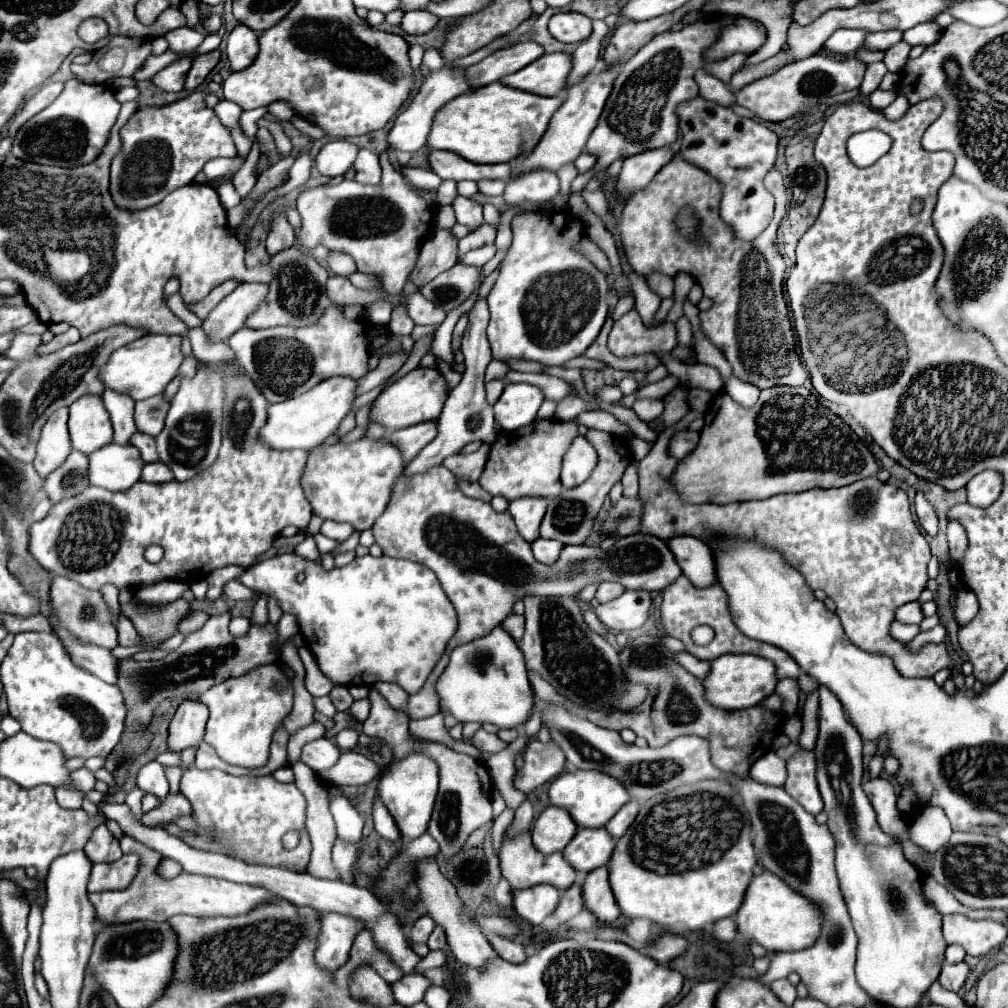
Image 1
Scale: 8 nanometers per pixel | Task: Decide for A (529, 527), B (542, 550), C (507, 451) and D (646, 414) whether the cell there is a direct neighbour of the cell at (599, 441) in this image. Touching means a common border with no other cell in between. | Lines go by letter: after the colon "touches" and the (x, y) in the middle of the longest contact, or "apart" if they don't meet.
A: touches (543, 516)
B: touches (552, 539)
C: touches (556, 496)
D: apart

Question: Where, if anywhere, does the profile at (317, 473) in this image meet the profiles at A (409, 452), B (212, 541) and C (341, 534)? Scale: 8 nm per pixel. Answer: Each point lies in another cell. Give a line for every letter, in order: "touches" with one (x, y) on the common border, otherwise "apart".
A: touches (397, 447)
B: touches (301, 486)
C: touches (341, 521)

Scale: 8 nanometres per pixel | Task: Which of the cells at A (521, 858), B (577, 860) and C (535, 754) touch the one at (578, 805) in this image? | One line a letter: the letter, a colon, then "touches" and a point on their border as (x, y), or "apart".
A: apart
B: touches (591, 827)
C: touches (558, 775)

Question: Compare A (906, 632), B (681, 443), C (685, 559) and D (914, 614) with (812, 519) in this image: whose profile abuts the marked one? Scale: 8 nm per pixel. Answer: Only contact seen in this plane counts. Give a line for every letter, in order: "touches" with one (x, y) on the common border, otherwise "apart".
A: touches (892, 636)
B: touches (668, 443)
C: touches (687, 534)
D: touches (902, 604)

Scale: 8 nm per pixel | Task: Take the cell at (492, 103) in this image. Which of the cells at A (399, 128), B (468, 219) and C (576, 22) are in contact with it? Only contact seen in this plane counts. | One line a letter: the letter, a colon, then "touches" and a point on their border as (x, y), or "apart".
A: touches (438, 111)
B: apart
C: apart

